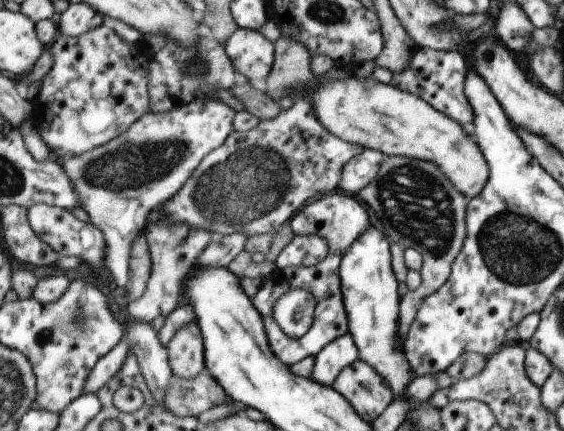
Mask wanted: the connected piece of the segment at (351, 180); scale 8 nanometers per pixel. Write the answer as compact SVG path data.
M366 148L350 161L341 176L341 185L337 190L348 194L358 194L374 177L385 156L378 151Z

